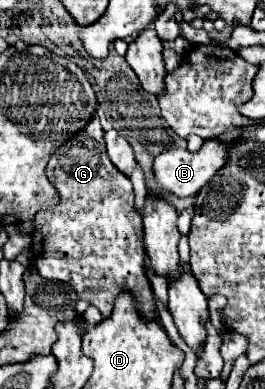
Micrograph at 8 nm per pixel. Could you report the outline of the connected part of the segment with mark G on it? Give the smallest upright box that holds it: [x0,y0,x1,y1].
[33,116,159,320]

